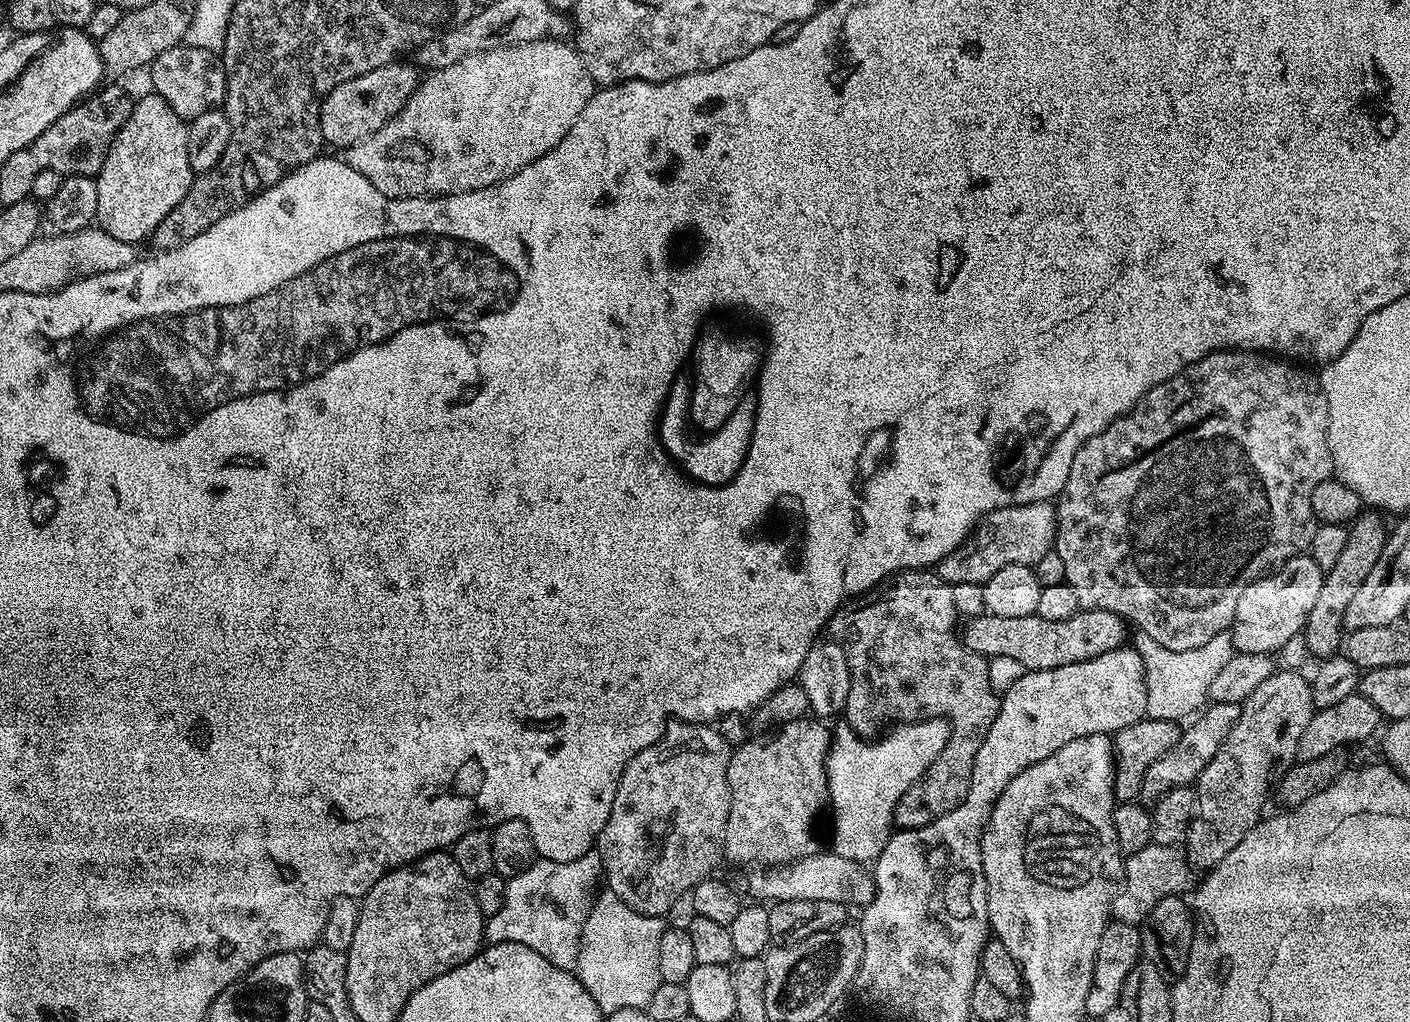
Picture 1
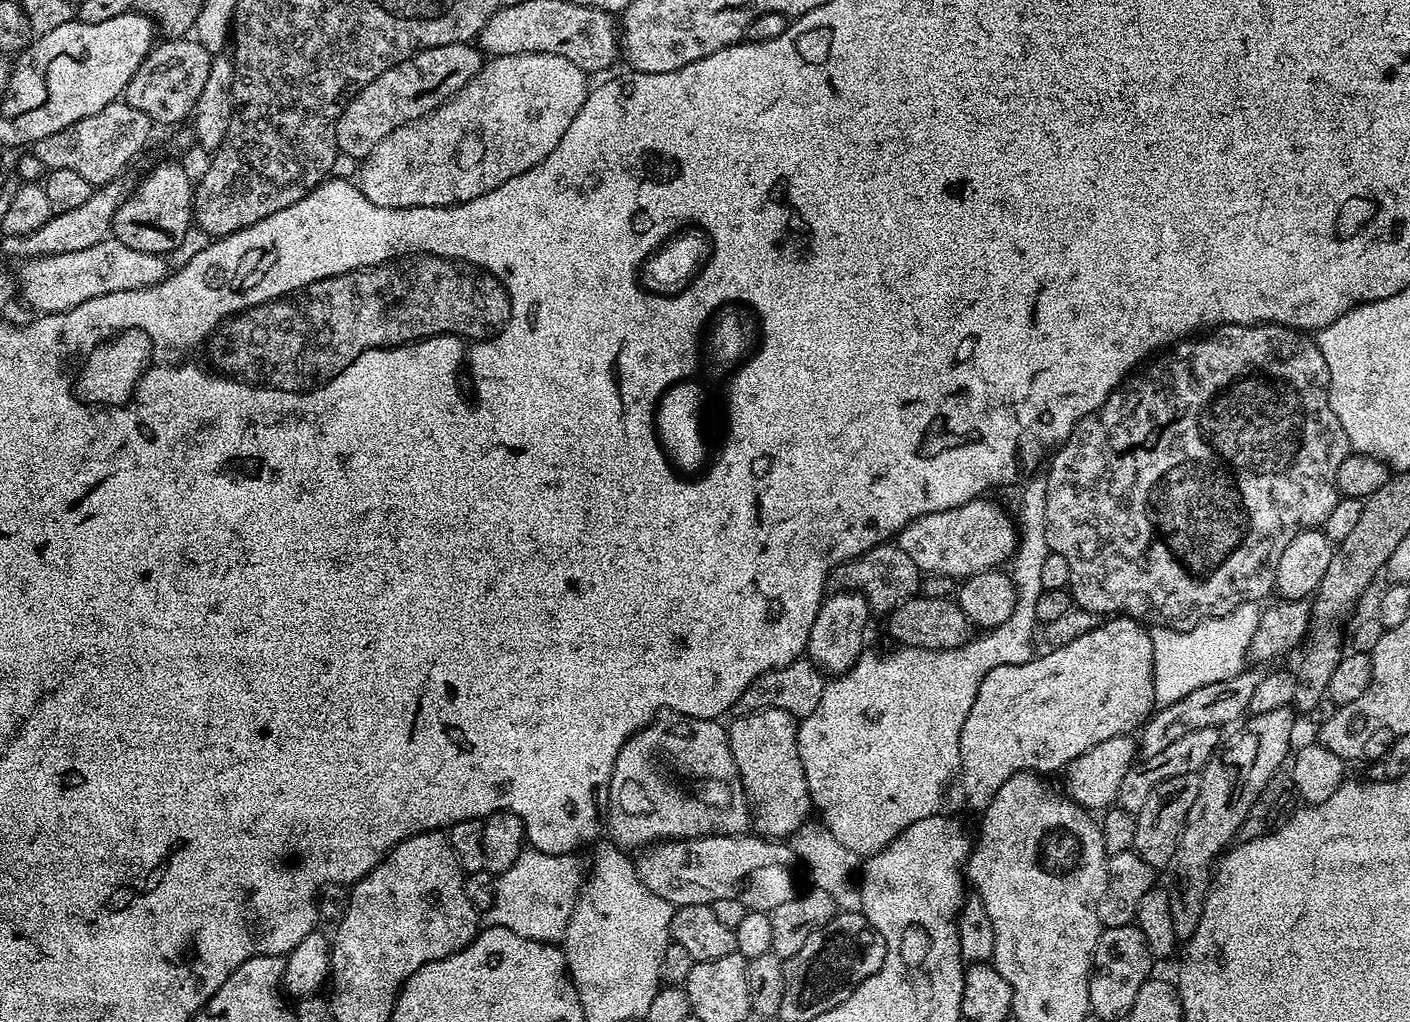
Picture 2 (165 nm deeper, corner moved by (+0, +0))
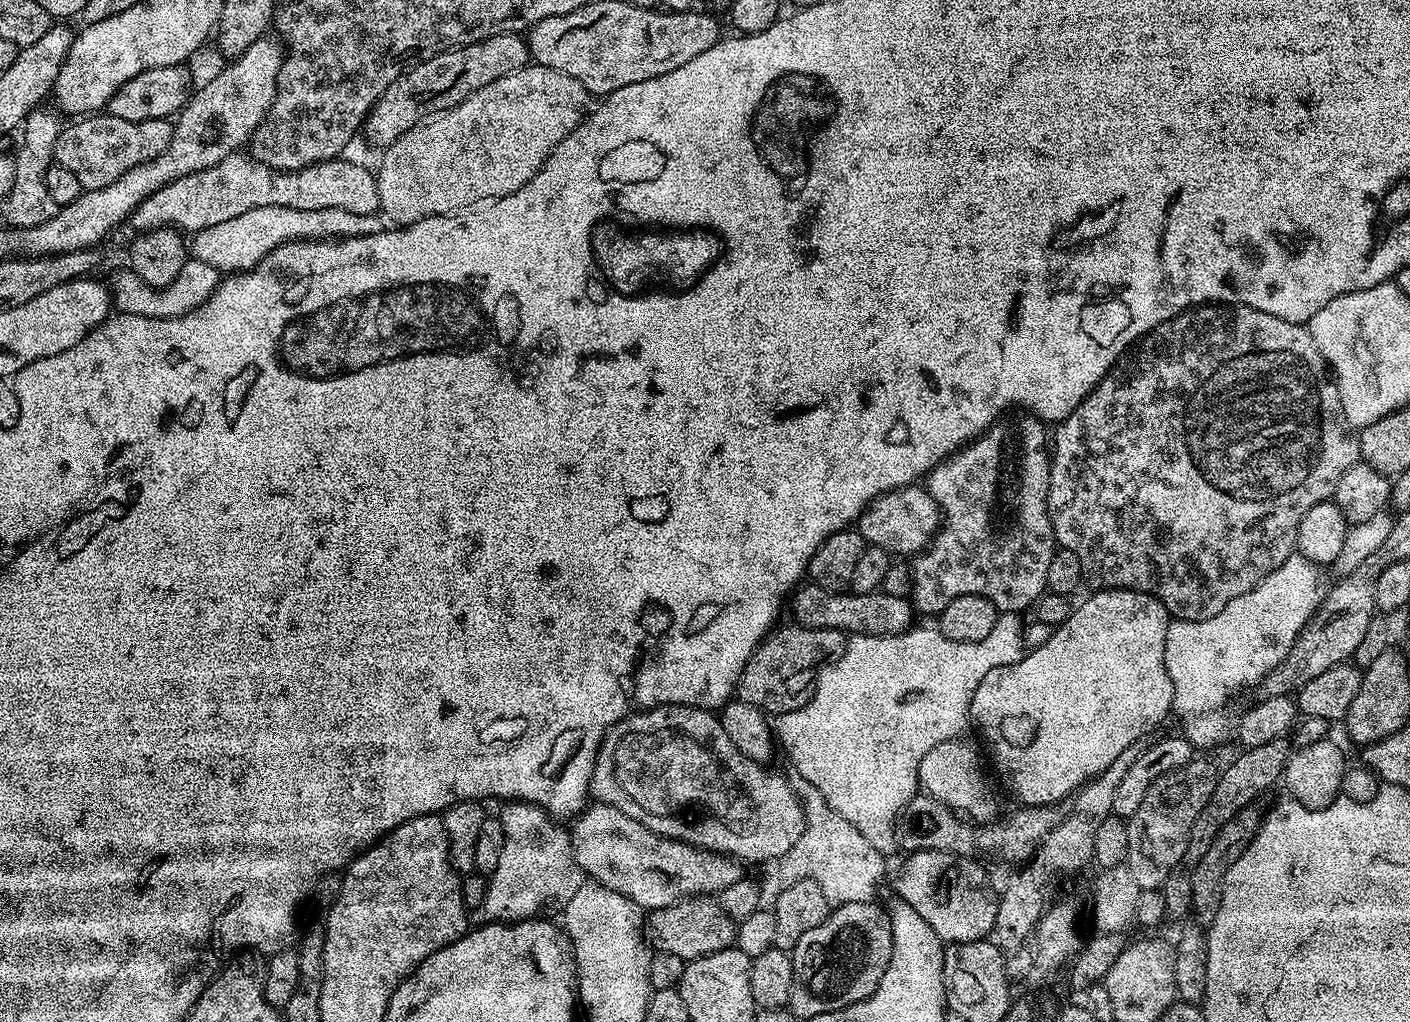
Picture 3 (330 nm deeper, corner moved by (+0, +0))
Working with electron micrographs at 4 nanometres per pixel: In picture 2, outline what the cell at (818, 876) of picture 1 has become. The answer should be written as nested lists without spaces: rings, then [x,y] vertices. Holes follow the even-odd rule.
[[[759,834],[739,836],[699,836],[697,840],[665,840],[645,847],[638,856],[640,880],[654,894],[666,898],[673,906],[681,904],[710,904],[718,898],[738,898],[749,910],[772,913],[782,902],[797,895],[796,872],[798,861],[791,847],[773,842]]]

